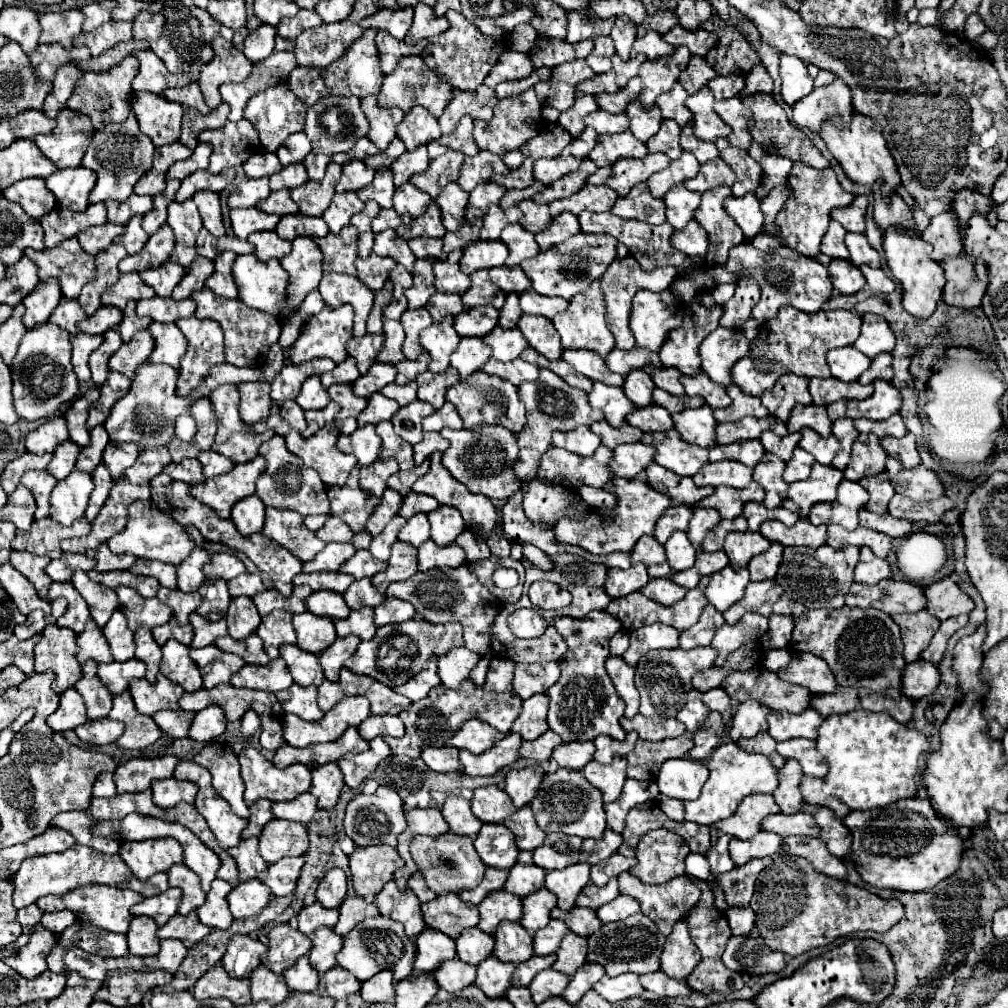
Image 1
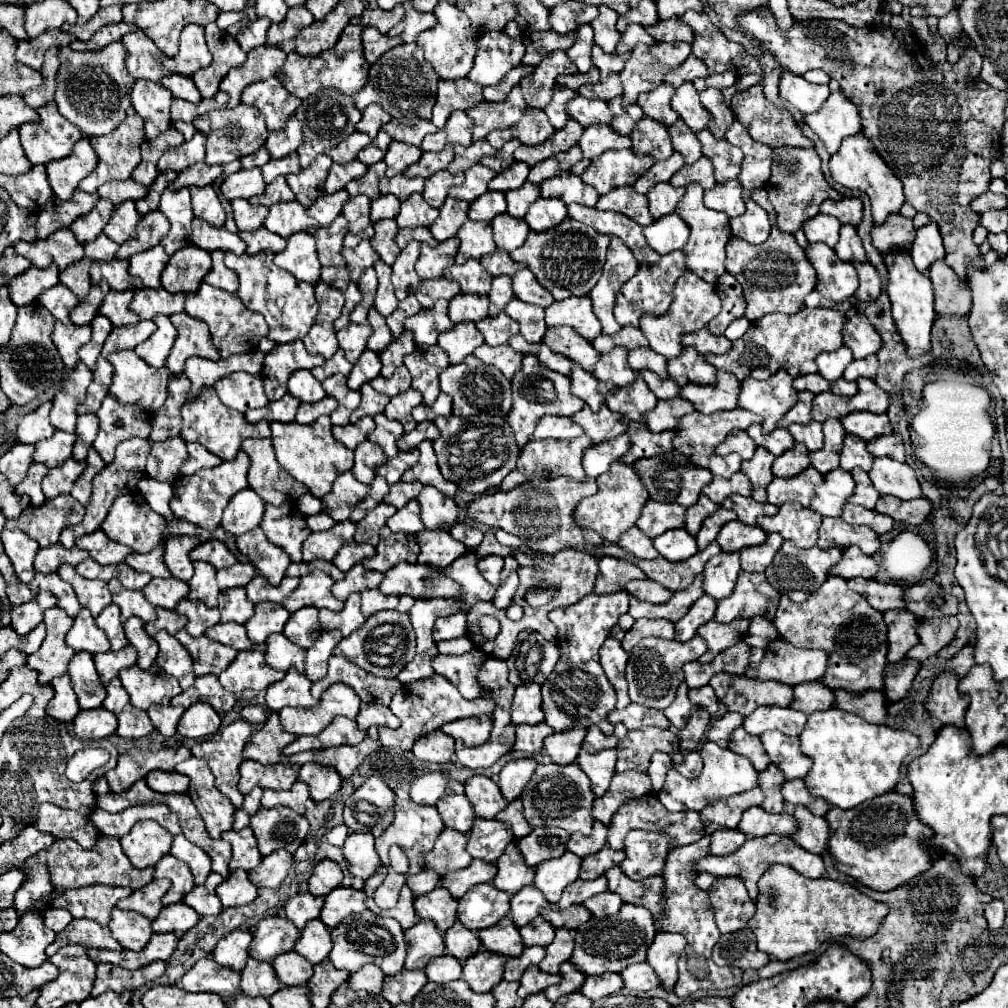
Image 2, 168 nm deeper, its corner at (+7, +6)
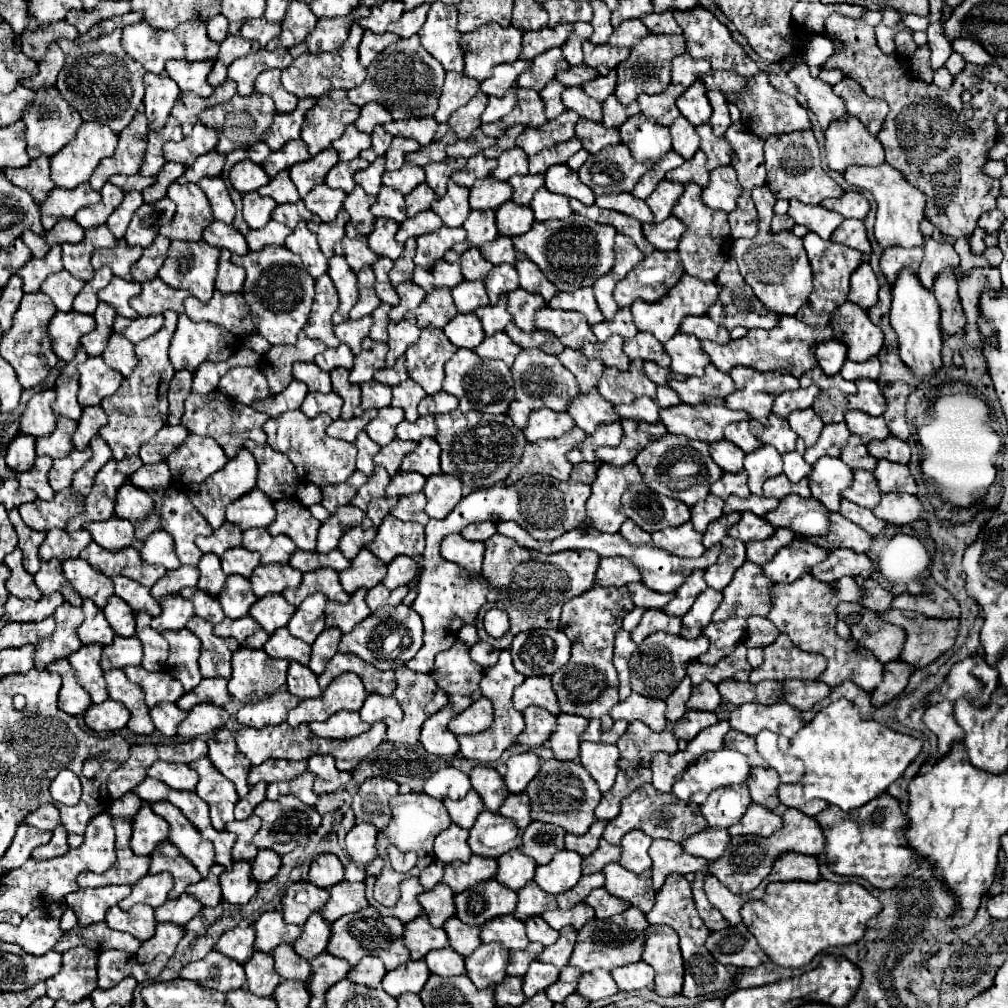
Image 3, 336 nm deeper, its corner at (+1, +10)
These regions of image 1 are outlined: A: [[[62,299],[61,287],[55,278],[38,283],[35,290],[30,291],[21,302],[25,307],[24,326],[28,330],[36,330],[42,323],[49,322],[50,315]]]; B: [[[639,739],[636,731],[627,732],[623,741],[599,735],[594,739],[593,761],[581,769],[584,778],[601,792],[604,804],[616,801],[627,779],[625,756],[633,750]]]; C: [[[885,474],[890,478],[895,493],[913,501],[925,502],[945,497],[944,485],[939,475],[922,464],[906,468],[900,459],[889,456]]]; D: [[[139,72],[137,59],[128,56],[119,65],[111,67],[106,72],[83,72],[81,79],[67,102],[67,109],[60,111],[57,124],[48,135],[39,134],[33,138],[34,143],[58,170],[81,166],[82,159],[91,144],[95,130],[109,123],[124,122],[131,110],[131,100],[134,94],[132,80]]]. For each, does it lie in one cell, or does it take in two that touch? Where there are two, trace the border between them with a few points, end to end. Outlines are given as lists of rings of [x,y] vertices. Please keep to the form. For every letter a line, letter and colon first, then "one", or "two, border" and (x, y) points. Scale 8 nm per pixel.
A: one
B: two, border (624, 757), (617, 754), (608, 764), (593, 760)
C: one
D: two, border (67, 108), (85, 114), (95, 129)

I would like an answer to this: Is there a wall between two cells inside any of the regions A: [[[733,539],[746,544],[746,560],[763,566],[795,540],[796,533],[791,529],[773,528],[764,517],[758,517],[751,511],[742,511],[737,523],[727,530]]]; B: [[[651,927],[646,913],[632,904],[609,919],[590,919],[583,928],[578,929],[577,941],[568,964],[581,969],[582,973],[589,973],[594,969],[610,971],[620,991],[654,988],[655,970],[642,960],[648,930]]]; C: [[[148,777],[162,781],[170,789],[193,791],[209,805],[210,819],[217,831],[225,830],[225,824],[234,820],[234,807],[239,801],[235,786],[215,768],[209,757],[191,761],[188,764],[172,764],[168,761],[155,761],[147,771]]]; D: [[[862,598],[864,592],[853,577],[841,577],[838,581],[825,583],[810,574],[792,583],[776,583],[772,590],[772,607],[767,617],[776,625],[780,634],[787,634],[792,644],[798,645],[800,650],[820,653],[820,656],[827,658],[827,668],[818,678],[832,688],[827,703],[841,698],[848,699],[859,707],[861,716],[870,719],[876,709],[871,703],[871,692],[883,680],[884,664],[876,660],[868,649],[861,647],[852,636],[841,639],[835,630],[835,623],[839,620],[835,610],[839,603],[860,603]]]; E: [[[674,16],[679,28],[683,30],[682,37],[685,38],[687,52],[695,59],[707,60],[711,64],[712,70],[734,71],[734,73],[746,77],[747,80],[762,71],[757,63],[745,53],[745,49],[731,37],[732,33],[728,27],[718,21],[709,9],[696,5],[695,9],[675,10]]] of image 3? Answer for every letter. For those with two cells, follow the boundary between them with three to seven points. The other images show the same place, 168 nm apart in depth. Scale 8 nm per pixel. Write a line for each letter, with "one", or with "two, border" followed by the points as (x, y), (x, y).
A: two, border (775, 529), (767, 538), (751, 540), (746, 544)
B: two, border (641, 960), (615, 967), (610, 971)
C: two, border (187, 766), (192, 768), (198, 776), (194, 791)
D: two, border (832, 688), (843, 680), (851, 680), (870, 692)
E: one

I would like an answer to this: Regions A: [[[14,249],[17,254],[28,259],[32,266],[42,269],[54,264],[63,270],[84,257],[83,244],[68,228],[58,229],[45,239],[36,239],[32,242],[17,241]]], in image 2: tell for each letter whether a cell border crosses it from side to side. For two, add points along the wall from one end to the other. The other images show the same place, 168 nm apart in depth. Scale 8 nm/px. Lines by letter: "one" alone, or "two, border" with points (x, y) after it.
A: one

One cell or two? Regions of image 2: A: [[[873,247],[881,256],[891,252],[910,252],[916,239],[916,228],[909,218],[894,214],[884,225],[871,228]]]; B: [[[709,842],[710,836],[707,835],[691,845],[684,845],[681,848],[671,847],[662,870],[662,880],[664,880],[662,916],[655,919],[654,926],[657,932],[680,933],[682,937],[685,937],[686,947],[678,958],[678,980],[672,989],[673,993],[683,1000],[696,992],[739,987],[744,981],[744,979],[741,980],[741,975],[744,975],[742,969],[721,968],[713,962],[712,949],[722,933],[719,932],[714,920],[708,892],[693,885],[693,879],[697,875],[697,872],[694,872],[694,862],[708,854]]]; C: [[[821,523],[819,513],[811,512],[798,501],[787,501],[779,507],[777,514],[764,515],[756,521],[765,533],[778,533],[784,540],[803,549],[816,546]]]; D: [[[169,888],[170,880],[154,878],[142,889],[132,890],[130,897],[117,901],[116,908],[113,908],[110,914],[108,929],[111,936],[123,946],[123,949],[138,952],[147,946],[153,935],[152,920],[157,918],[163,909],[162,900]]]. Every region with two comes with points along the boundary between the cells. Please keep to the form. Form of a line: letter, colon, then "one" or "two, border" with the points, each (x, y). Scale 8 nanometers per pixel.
A: one
B: one
C: one
D: two, border (116, 908), (134, 910), (152, 919)

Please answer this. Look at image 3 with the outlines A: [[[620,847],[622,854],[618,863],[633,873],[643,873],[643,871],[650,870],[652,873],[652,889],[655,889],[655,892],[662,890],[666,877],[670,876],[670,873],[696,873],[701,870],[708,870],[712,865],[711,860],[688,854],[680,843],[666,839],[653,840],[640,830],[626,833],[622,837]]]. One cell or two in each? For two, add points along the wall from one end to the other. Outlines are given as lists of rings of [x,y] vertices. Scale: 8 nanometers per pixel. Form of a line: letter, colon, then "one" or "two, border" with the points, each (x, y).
A: two, border (653, 840), (648, 849), (648, 855), (651, 860), (650, 869)

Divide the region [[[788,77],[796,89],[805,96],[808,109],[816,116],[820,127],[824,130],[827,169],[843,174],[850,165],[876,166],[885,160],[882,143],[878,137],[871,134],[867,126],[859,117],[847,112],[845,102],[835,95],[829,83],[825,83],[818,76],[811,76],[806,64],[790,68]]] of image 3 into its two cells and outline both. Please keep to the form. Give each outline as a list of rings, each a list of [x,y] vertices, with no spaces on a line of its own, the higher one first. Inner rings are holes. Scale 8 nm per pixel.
[[[802,64],[790,68],[788,77],[805,96],[808,109],[816,116],[822,130],[826,130],[834,120],[845,119],[847,109],[843,99],[835,95],[829,83],[811,76],[809,66]]]
[[[847,112],[845,119],[834,120],[824,130],[827,169],[843,174],[850,165],[876,166],[883,163],[885,160],[882,143],[878,137],[871,134],[867,126],[859,117]]]

